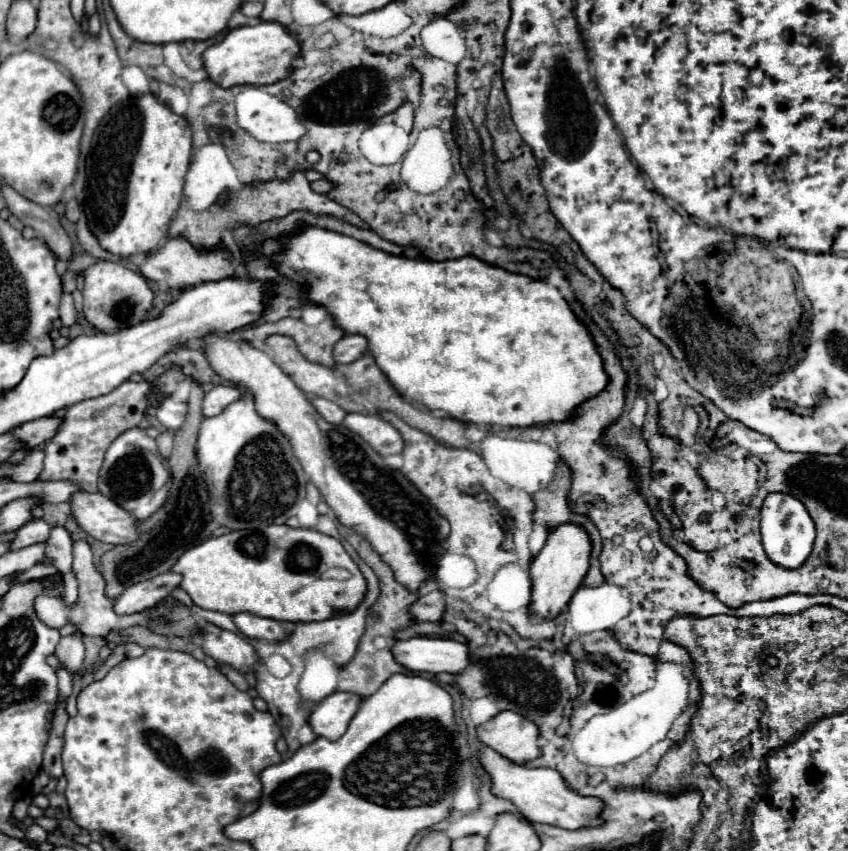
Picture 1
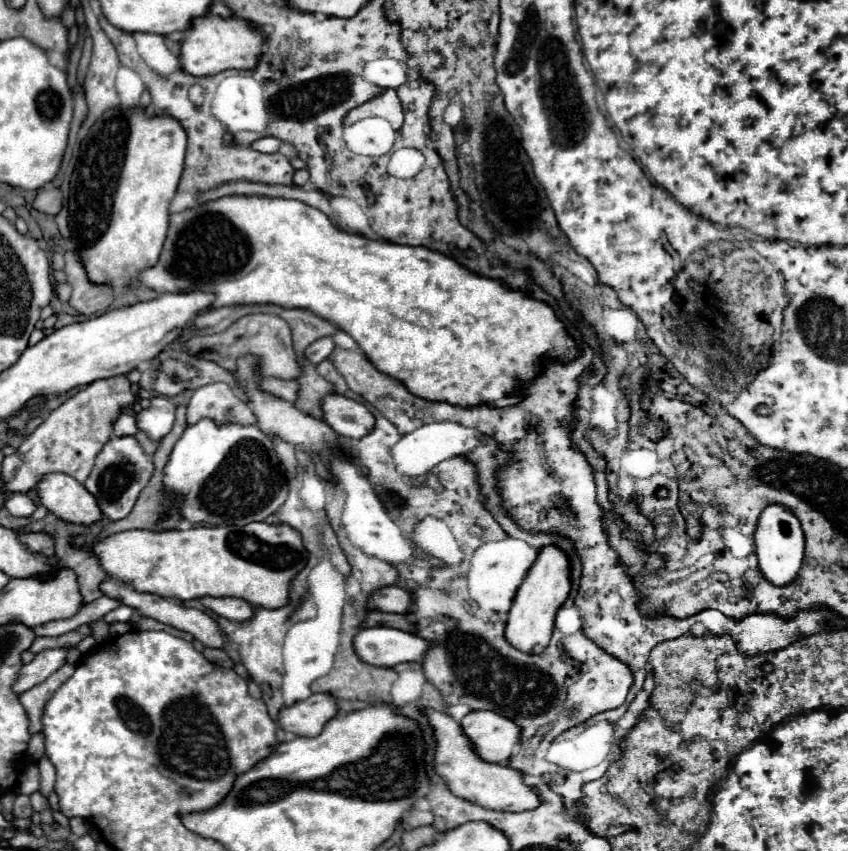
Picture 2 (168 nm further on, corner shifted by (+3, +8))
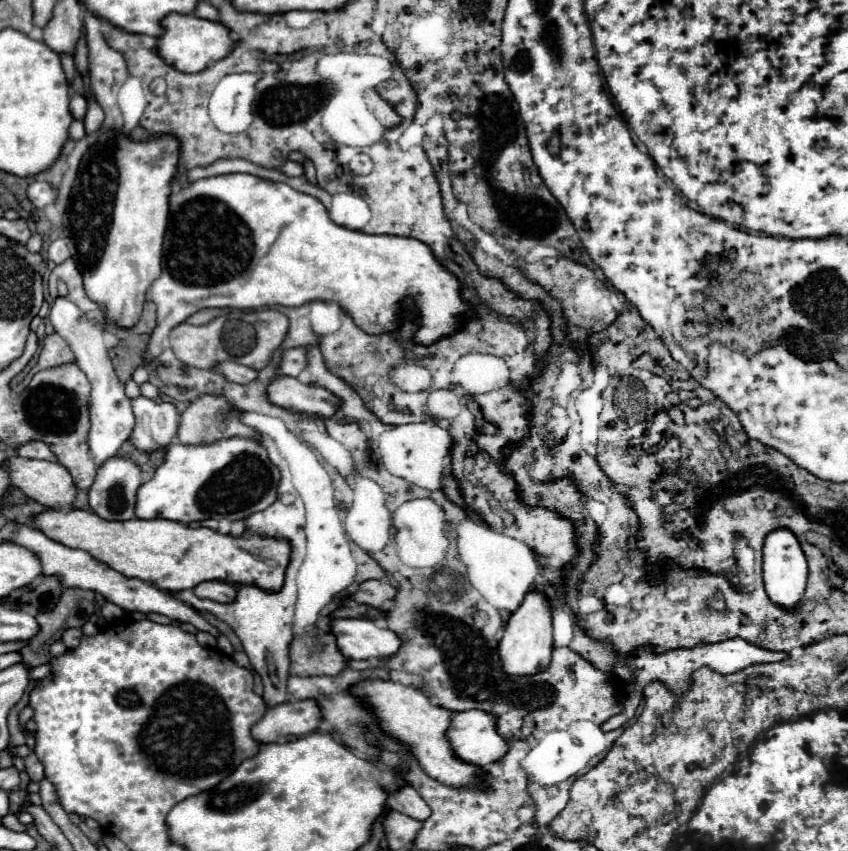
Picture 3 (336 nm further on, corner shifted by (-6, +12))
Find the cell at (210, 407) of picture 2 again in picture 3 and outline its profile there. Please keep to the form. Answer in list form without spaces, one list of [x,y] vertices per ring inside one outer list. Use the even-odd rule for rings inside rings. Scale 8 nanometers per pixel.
[[[204,394],[182,412],[182,420],[178,428],[178,442],[180,444],[212,444],[212,440],[224,440],[232,436],[244,436],[244,438],[258,436],[250,426],[242,424],[236,414],[238,412],[222,396]]]

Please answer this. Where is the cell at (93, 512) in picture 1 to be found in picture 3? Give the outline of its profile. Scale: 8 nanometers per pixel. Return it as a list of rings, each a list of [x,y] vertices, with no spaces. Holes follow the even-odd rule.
[[[10,456],[2,462],[8,468],[10,482],[28,498],[48,508],[70,508],[76,486],[70,472],[58,462]]]

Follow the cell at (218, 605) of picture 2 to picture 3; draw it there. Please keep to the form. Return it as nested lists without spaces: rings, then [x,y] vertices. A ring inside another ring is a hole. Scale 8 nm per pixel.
[[[206,580],[196,584],[196,588],[192,590],[198,598],[208,598],[208,600],[216,600],[216,602],[232,602],[236,598],[236,588],[230,582],[224,580]]]

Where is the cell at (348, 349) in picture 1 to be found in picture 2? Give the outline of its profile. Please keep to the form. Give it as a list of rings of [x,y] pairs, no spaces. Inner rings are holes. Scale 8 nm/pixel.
[[[327,336],[327,338],[321,338],[321,340],[313,342],[313,344],[305,350],[305,354],[307,354],[307,358],[309,358],[313,364],[319,364],[319,362],[327,360],[333,350],[335,350],[335,342],[333,342],[331,336]]]

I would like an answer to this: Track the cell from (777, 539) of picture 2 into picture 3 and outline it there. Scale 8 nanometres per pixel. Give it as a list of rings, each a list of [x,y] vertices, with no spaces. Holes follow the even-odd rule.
[[[778,528],[778,530],[770,532],[766,536],[766,542],[762,548],[762,560],[764,560],[762,578],[764,578],[764,588],[766,588],[768,598],[772,600],[772,604],[792,612],[802,600],[802,594],[806,588],[806,578],[808,578],[808,564],[806,564],[804,552],[802,552],[796,536],[786,528]]]

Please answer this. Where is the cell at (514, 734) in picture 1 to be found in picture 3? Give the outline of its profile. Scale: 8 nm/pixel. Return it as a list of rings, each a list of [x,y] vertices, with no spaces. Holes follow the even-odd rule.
[[[482,710],[454,712],[448,742],[456,758],[480,768],[498,762],[508,752],[508,742],[496,732],[496,718]]]

